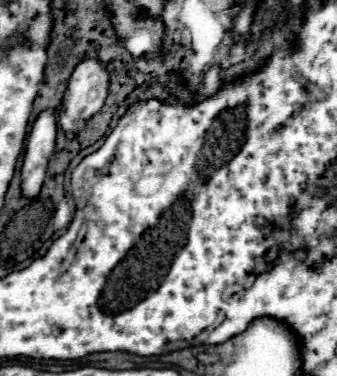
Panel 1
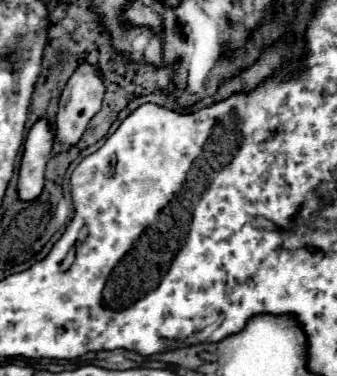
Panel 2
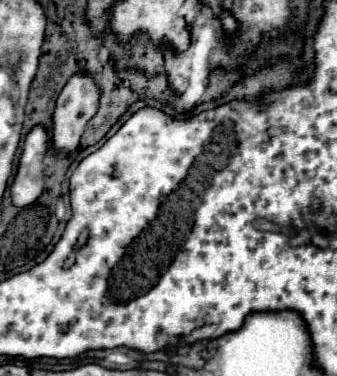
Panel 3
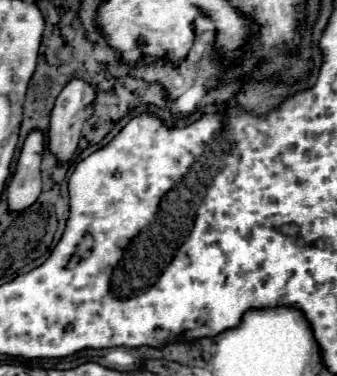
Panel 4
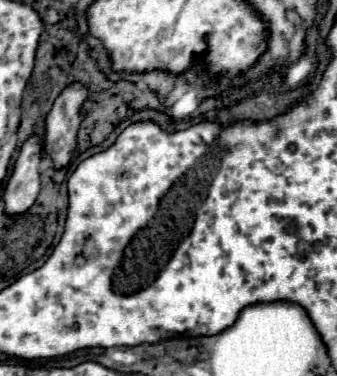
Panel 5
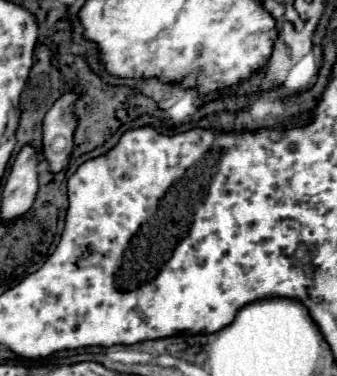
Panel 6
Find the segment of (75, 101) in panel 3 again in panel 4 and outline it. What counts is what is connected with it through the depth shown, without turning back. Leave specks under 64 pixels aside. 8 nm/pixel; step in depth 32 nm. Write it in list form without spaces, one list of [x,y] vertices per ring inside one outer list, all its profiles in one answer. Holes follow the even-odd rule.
[[[72,80],[64,86],[50,112],[48,128],[48,150],[52,156],[66,164],[76,152],[82,124],[92,114],[94,88],[84,80]]]

